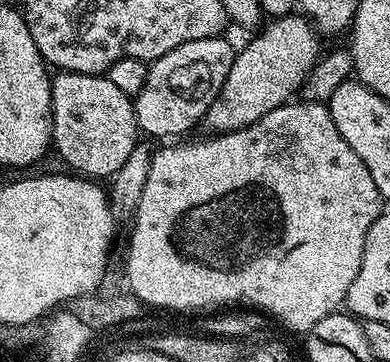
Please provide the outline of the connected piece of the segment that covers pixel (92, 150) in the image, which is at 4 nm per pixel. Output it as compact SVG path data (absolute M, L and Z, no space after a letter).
M60 71L51 76L52 81L52 143L73 172L84 177L110 177L125 164L138 142L136 104L133 96L122 93L104 75L83 75L73 71Z

